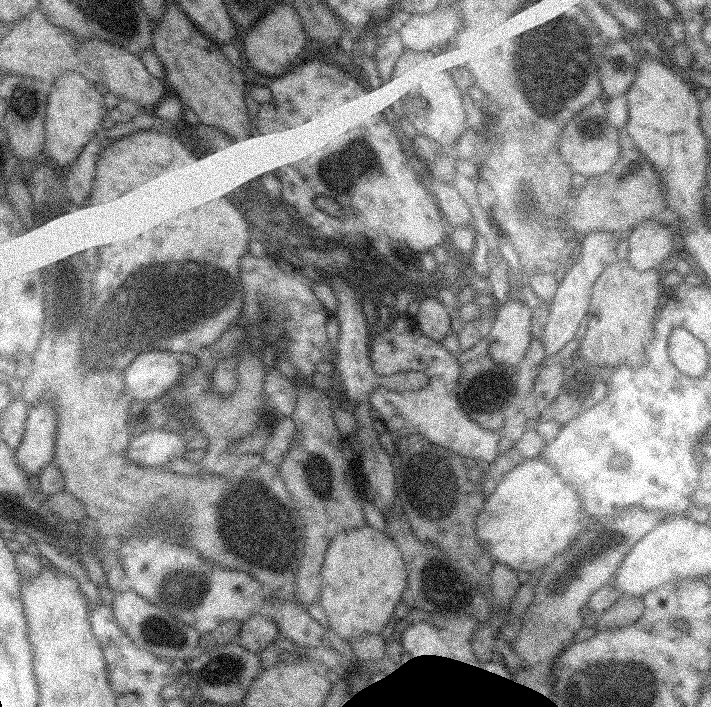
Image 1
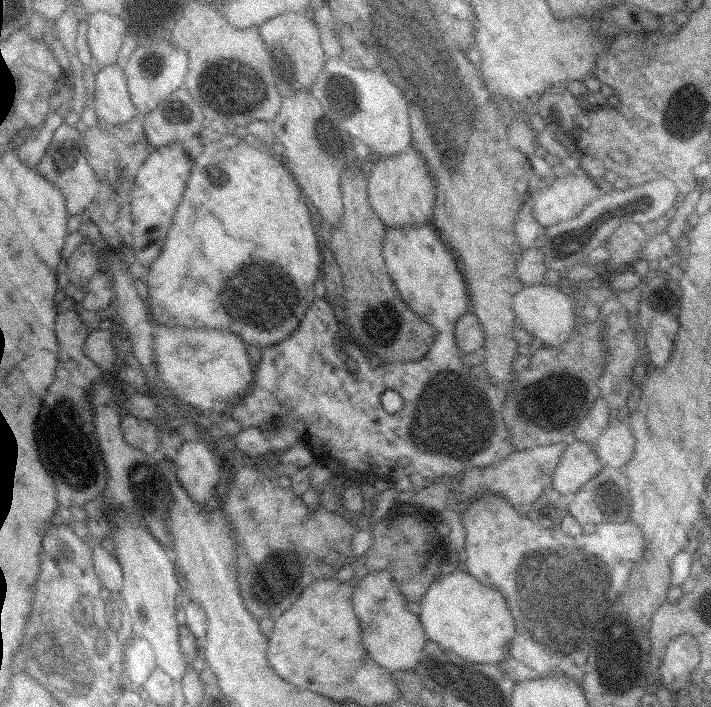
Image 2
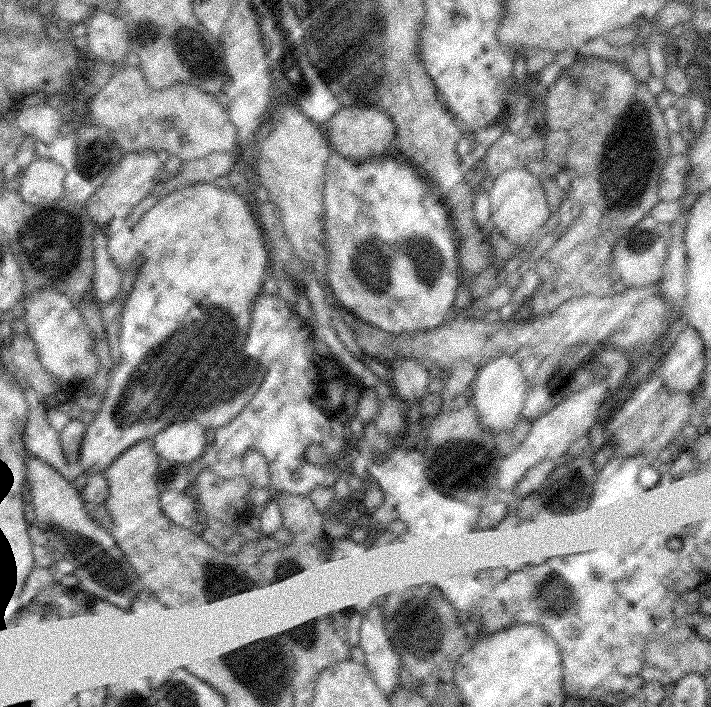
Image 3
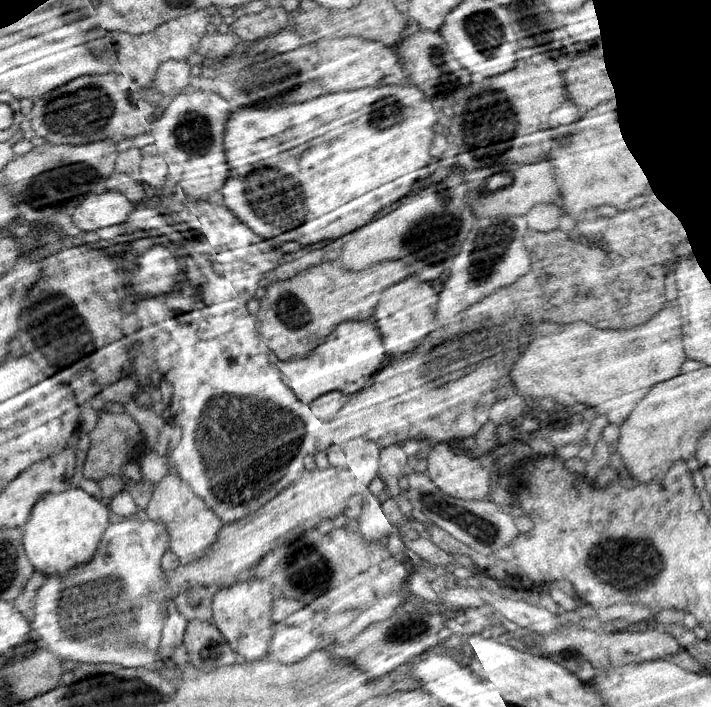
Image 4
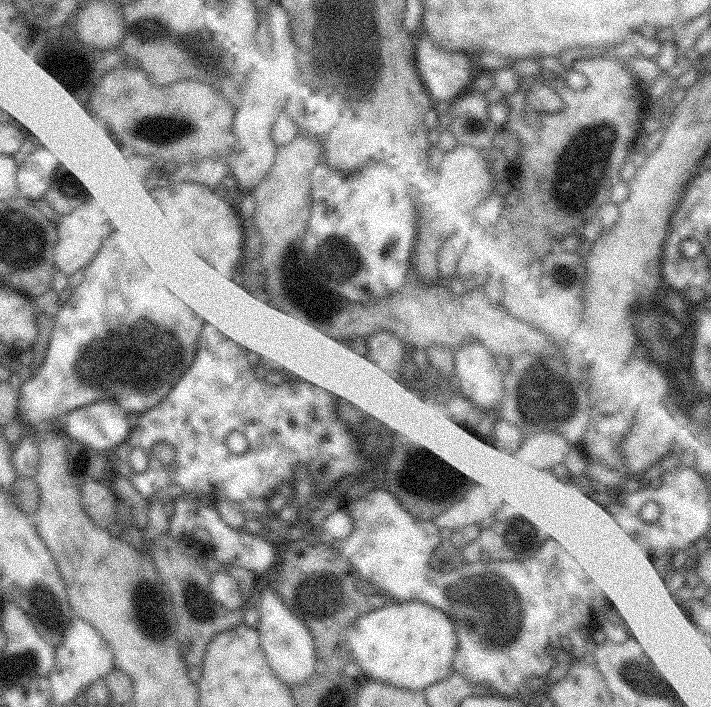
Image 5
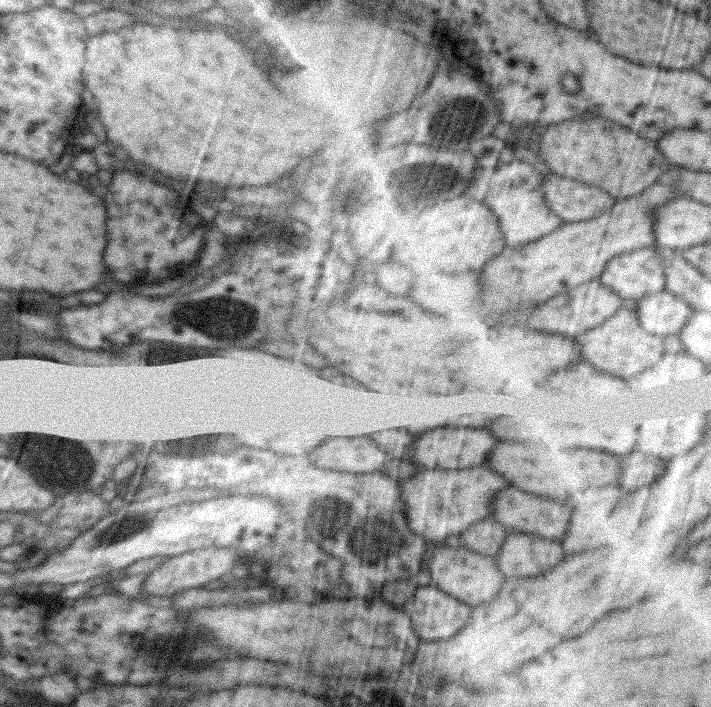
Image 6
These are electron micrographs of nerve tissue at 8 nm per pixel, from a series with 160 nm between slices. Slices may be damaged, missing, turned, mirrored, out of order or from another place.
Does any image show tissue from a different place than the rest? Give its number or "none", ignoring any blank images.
6

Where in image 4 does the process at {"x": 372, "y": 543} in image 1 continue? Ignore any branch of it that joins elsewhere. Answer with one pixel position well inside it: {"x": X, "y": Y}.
{"x": 24, "y": 416}

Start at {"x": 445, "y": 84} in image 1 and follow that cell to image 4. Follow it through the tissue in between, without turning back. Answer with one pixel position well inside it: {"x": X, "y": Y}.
{"x": 463, "y": 478}

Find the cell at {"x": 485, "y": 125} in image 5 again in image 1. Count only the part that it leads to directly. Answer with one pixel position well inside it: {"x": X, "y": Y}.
{"x": 385, "y": 56}

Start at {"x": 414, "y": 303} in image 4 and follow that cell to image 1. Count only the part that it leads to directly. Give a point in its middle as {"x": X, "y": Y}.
{"x": 270, "y": 50}

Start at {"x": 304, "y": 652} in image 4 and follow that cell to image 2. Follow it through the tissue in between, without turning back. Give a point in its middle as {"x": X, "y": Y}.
{"x": 615, "y": 448}

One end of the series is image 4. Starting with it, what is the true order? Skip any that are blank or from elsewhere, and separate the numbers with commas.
4, 2, 5, 3, 1

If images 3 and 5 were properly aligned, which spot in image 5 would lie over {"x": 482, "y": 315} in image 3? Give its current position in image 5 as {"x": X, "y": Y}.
{"x": 452, "y": 297}

